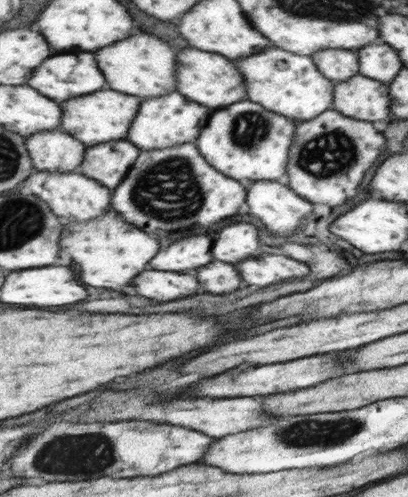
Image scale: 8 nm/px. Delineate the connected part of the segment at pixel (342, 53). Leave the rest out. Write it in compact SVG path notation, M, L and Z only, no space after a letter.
M322 49L311 57L320 72L331 81L345 81L360 71L360 60L353 50Z

